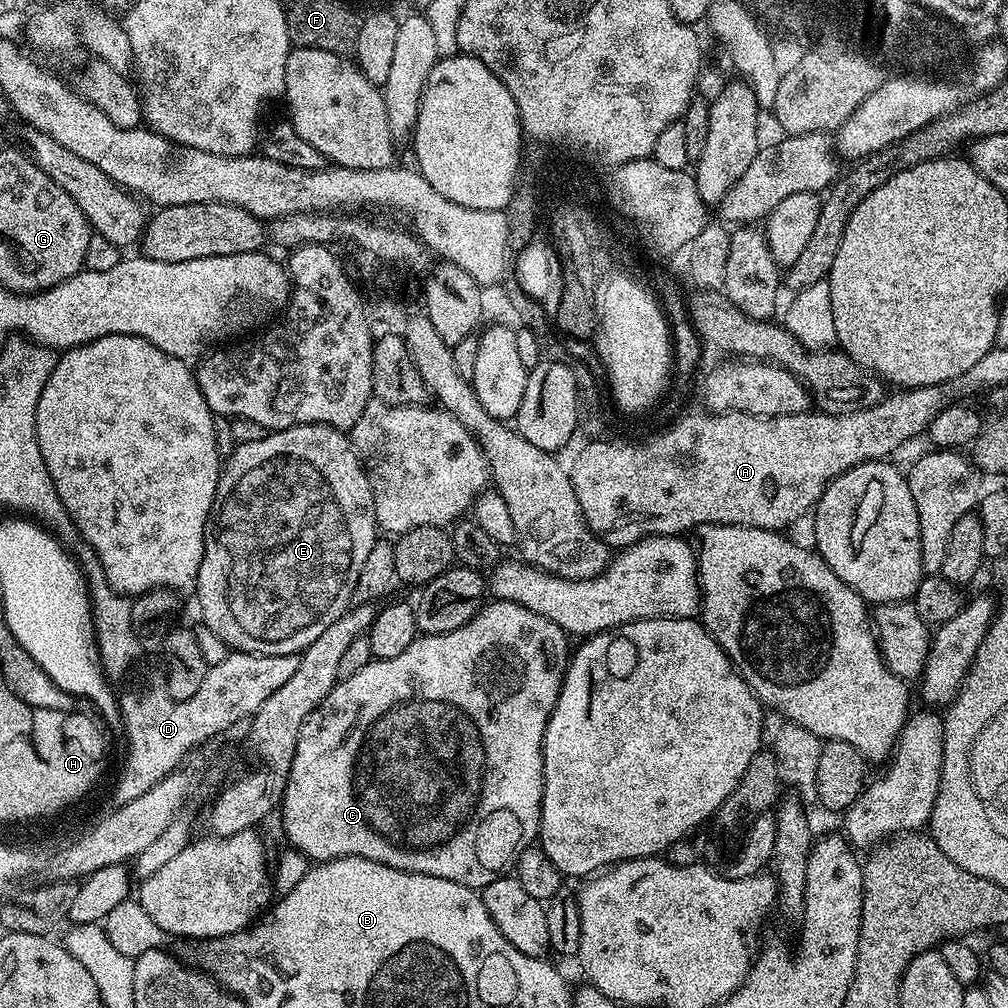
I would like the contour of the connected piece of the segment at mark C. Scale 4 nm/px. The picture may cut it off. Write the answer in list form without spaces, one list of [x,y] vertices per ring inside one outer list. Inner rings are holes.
[[[496,598],[491,602],[493,604],[485,603],[472,620],[453,632],[436,636],[420,634],[410,646],[406,646],[406,650],[402,650],[402,654],[398,654],[398,658],[371,659],[349,680],[336,683],[330,694],[326,694],[324,701],[312,711],[310,718],[302,722],[278,808],[278,816],[280,812],[284,819],[284,836],[296,852],[303,853],[312,862],[361,856],[382,862],[399,872],[446,878],[467,884],[473,890],[483,890],[494,874],[511,869],[518,855],[537,839],[540,803],[544,797],[544,735],[564,684],[564,672],[570,659],[569,637],[553,620],[522,607],[514,600]]]

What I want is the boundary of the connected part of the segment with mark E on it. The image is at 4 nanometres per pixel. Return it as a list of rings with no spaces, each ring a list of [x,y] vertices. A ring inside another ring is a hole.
[[[295,424],[293,428],[269,431],[261,440],[236,444],[233,449],[229,456],[227,453],[223,461],[216,497],[208,515],[208,525],[204,531],[202,566],[198,570],[194,596],[195,599],[200,599],[203,627],[209,628],[229,649],[264,654],[271,649],[268,648],[271,644],[280,644],[283,640],[298,635],[303,628],[310,627],[315,620],[335,618],[349,611],[352,592],[356,588],[362,570],[362,562],[366,562],[370,550],[378,543],[374,498],[368,476],[360,464],[360,459],[356,457],[356,451],[352,448],[352,441],[339,428],[331,428],[325,424]]]

